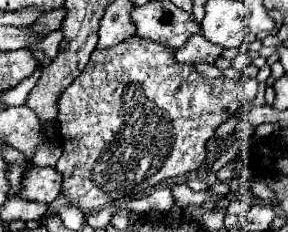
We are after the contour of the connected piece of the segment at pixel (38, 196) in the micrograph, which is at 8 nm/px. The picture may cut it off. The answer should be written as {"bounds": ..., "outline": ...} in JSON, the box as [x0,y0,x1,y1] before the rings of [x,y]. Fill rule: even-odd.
{"bounds":[20,165,62,203],"outline":[[[32,165],[24,177],[24,189],[20,197],[38,203],[52,203],[62,191],[62,177],[54,167],[36,167]]]}

